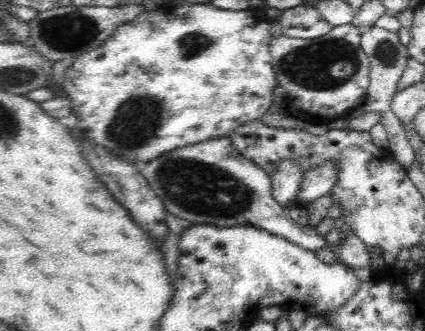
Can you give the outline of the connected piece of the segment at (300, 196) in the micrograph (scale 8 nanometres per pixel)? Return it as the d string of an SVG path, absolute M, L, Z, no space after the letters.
M320 165L320 167L306 172L295 195L295 201L303 203L303 207L306 208L309 203L312 203L318 197L327 195L327 191L336 181L336 170L333 165L332 167Z

